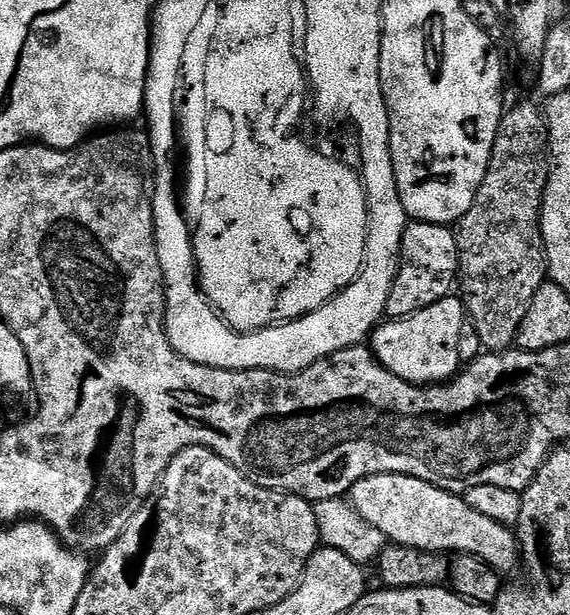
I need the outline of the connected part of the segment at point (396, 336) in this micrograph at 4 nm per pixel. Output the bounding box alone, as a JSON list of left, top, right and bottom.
[368,297,467,385]

